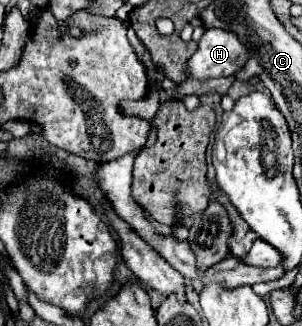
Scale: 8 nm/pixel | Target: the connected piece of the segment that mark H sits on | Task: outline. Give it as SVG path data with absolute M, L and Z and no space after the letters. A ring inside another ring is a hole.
M209 28L197 52L187 60L187 80L211 80L221 76L231 76L247 60L245 46L219 28Z

